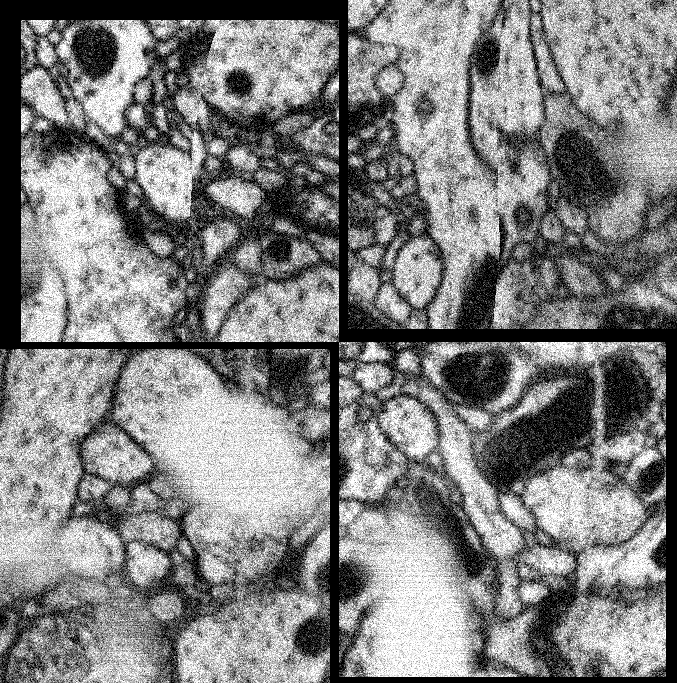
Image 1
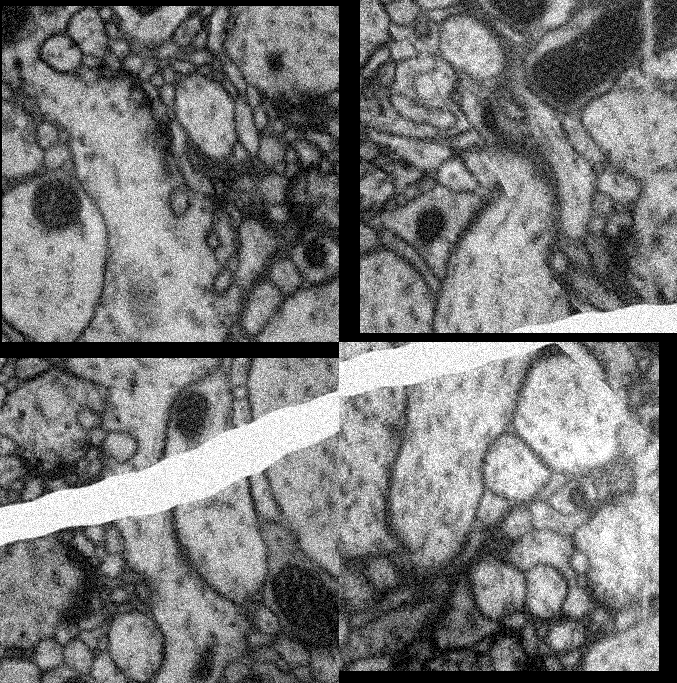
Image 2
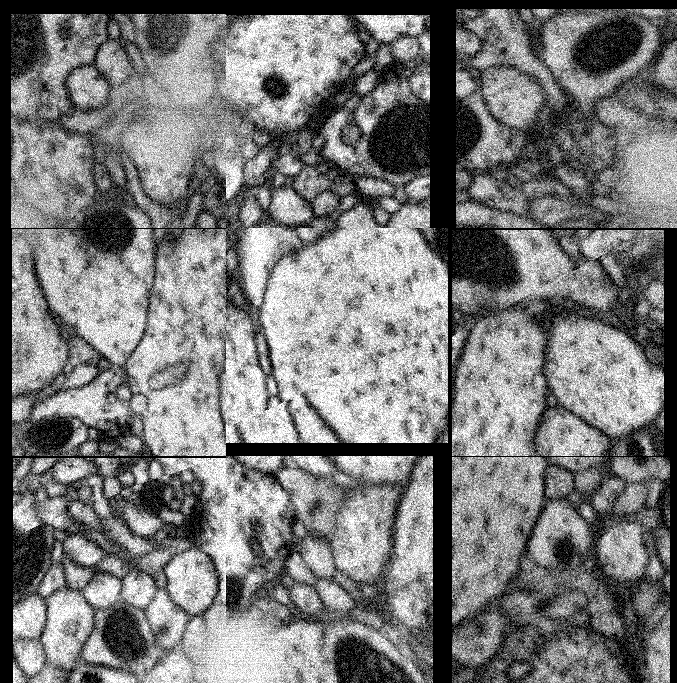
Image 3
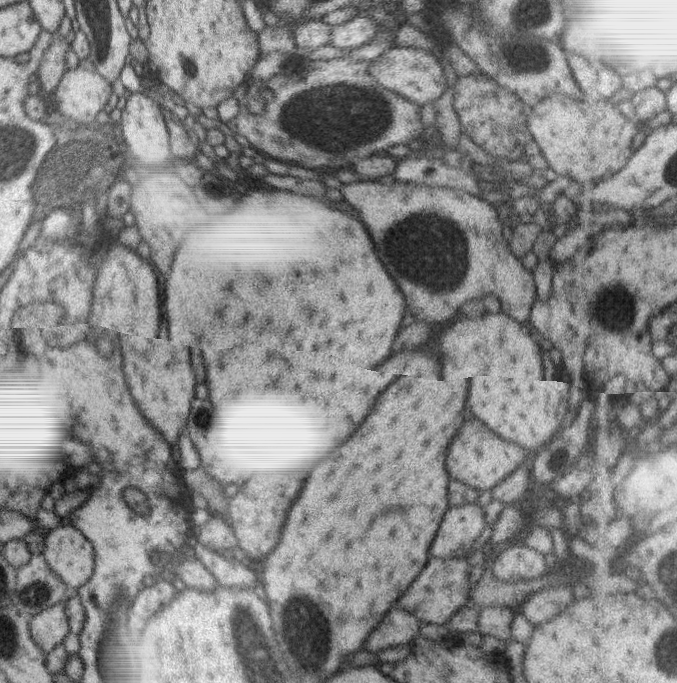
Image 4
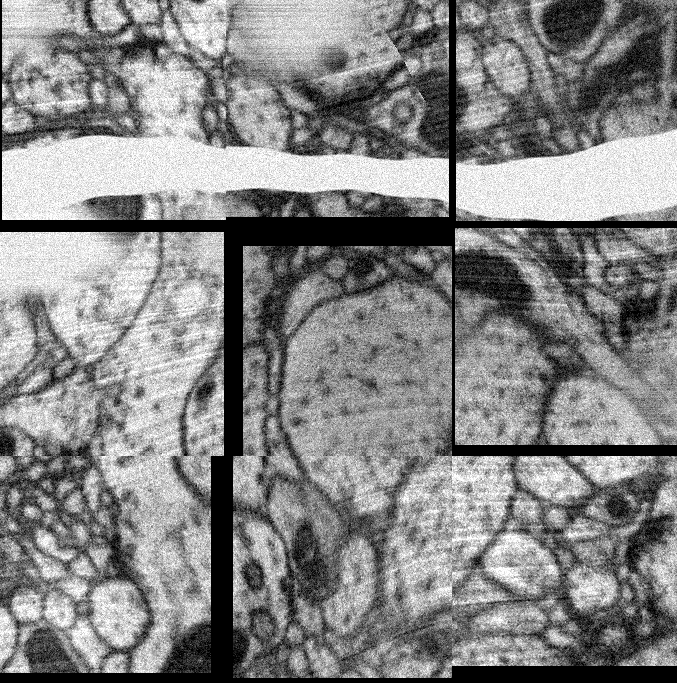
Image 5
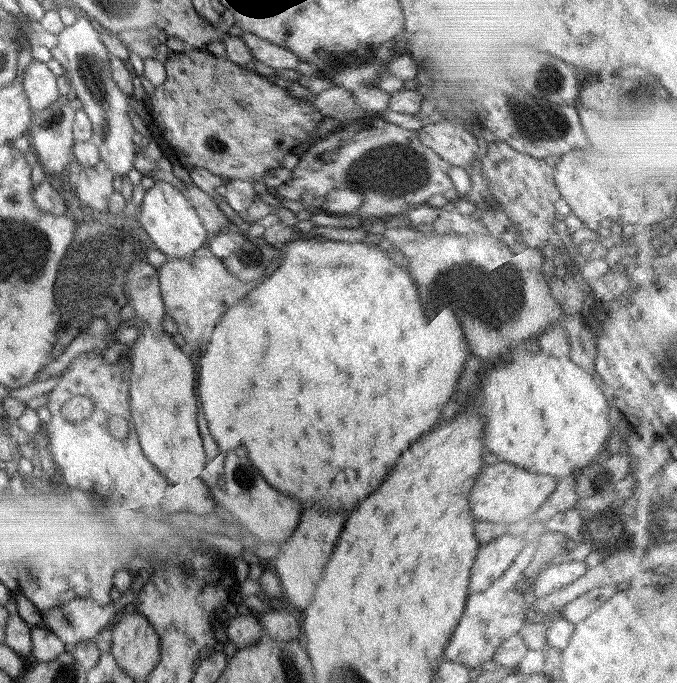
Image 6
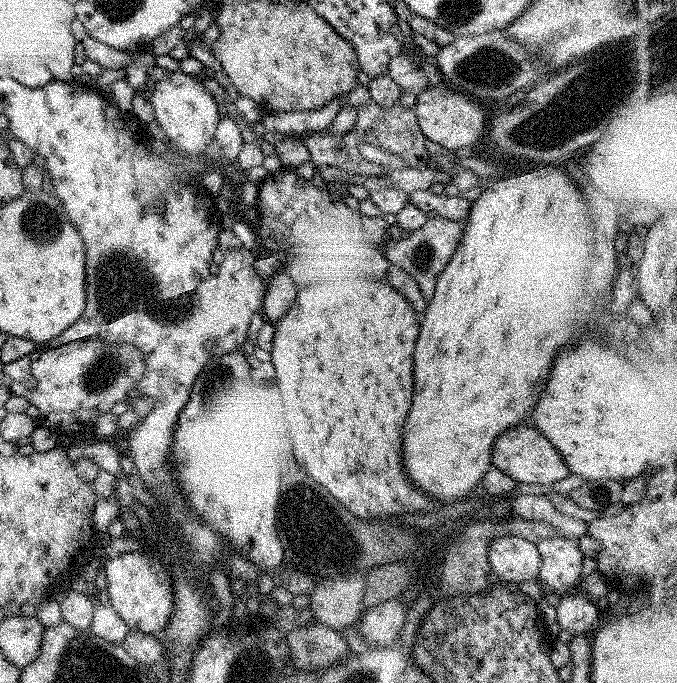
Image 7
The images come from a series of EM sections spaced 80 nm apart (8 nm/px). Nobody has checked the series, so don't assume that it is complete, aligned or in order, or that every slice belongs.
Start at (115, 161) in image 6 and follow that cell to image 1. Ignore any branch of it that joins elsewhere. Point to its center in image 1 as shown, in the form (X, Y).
(105, 57)

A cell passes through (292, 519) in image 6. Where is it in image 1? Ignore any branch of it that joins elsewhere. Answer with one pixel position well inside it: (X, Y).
(550, 80)

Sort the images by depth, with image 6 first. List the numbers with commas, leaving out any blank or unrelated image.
6, 4, 3, 5, 1, 2, 7

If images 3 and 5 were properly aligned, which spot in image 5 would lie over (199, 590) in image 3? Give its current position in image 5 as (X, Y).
(127, 626)

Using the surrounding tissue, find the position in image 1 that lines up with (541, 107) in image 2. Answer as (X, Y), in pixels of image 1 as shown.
(480, 486)

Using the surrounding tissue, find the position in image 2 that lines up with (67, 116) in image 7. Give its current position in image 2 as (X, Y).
(94, 101)

